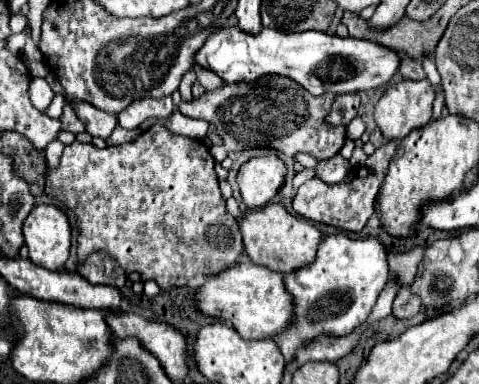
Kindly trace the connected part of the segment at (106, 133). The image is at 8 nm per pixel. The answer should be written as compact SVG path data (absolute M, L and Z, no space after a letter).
M79 102L79 104L73 104L73 106L75 106L77 116L85 122L85 130L91 136L99 136L99 138L107 140L111 136L111 132L115 130L115 126L119 124L115 114L109 114L109 112L103 112L99 108L93 108L91 104Z

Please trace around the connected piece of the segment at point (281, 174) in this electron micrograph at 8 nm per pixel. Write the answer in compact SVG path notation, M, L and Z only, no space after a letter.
M277 156L247 160L237 174L241 198L247 208L263 208L285 182L285 164Z

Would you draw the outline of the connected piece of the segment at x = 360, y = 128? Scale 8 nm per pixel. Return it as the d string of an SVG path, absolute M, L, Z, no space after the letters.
M357 116L357 118L347 126L347 138L349 138L349 140L357 140L357 138L361 138L363 132L365 132L365 122Z

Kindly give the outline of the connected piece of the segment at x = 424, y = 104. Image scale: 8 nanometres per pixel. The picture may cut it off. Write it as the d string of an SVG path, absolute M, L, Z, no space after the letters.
M399 80L395 84L391 84L385 94L379 98L377 106L375 106L375 122L383 134L383 138L387 140L403 140L413 128L421 128L431 120L433 114L433 100L435 100L435 92L431 88L431 82L425 80Z

